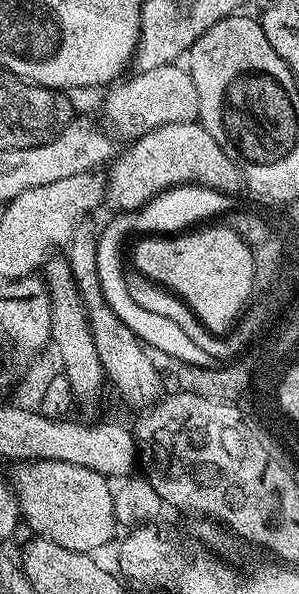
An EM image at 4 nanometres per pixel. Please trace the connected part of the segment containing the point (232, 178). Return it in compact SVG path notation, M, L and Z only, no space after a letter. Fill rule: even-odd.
M197 121L167 123L144 133L130 145L133 145L130 149L122 153L120 150L114 156L107 169L107 197L118 205L118 210L140 209L154 196L173 186L204 185L230 195L242 188L243 178L237 164Z

